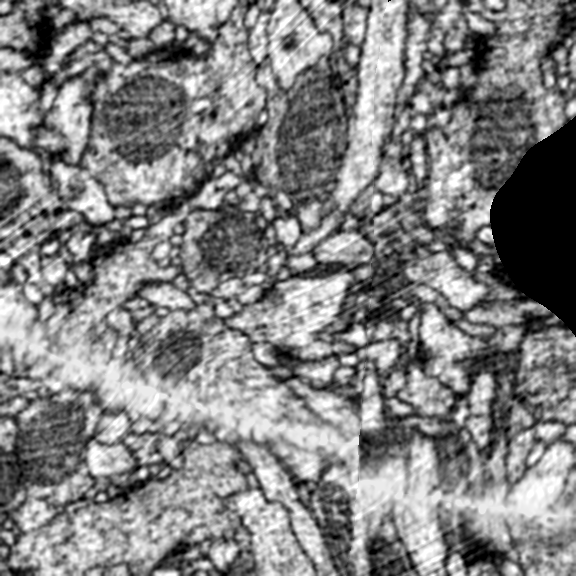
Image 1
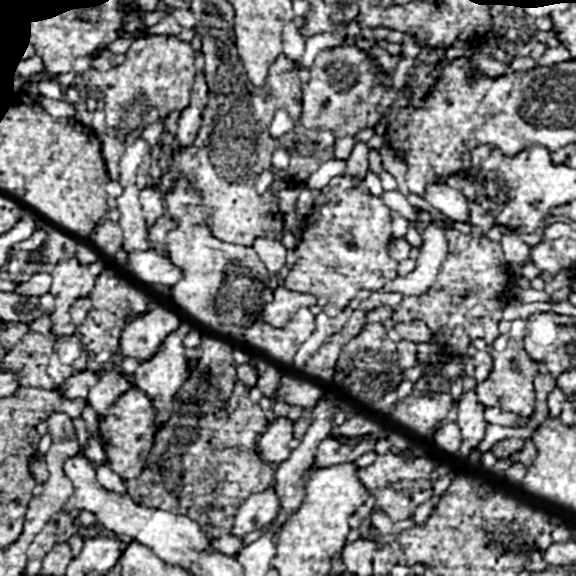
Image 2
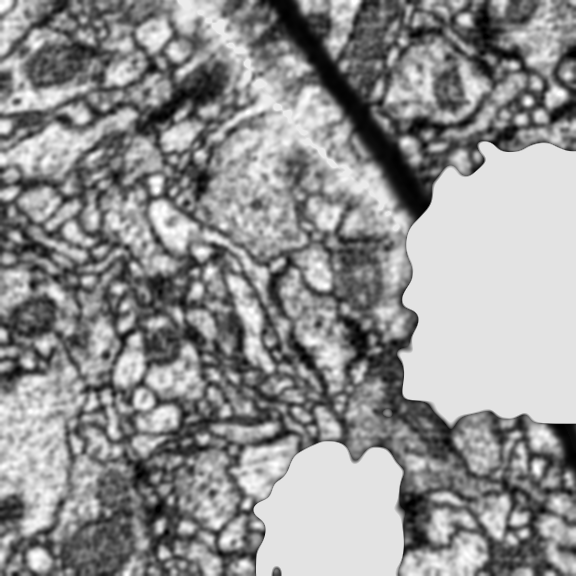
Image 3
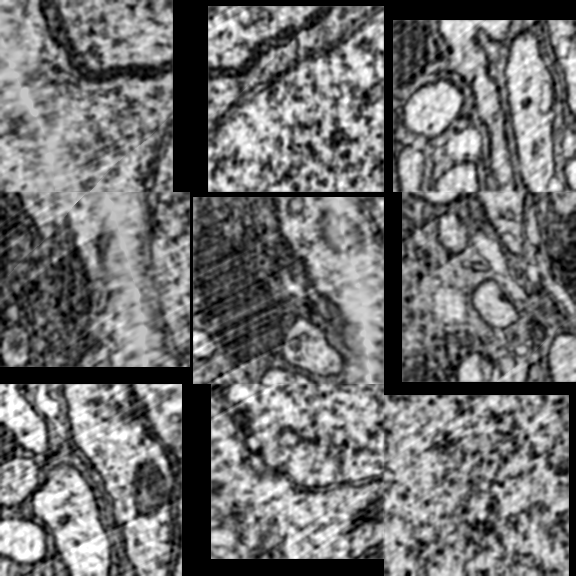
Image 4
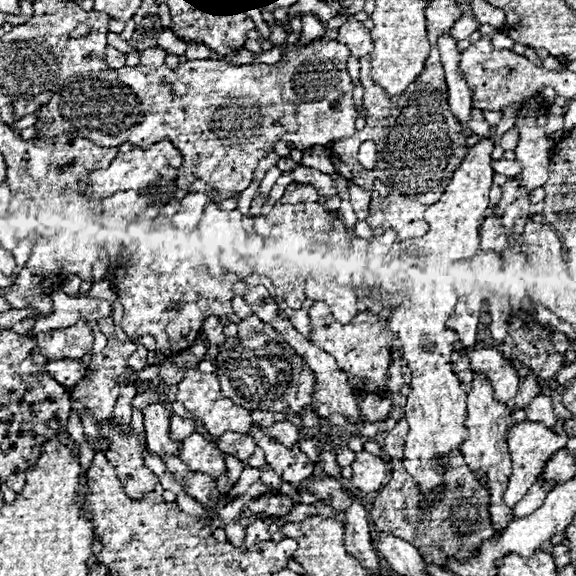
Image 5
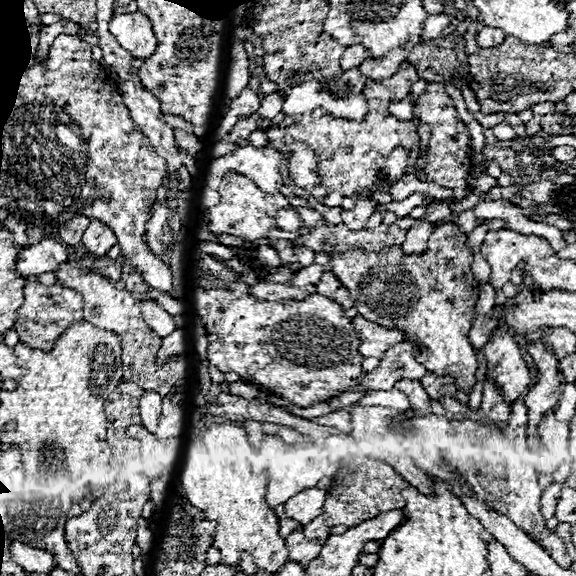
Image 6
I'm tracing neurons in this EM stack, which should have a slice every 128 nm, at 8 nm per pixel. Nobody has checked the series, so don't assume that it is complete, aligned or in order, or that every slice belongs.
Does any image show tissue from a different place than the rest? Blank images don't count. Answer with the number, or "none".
4

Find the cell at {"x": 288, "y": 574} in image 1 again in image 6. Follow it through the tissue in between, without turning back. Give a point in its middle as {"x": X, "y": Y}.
{"x": 218, "y": 483}

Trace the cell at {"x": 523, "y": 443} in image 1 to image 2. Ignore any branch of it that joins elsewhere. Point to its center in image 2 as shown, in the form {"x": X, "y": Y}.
{"x": 95, "y": 451}

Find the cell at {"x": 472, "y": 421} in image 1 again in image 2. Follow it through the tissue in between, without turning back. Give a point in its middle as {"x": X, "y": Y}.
{"x": 127, "y": 432}

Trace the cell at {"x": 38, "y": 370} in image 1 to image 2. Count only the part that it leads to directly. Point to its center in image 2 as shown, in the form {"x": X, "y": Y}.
{"x": 482, "y": 361}

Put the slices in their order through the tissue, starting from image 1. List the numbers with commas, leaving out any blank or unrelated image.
1, 5, 2, 3, 6

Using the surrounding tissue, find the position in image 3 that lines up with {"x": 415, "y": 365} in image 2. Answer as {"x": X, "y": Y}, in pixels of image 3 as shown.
{"x": 182, "y": 322}

